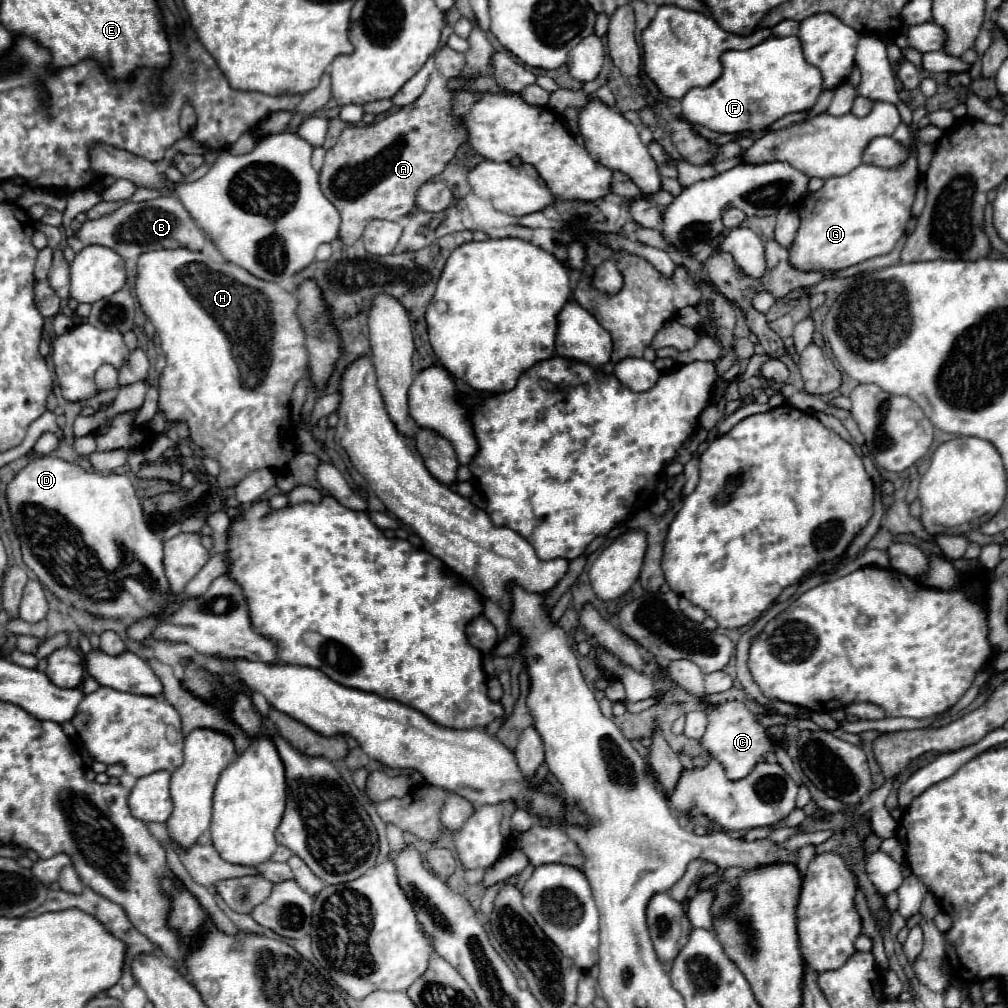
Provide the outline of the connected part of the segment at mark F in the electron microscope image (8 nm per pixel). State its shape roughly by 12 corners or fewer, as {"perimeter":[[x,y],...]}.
{"perimeter":[[797,36],[723,52],[685,120],[759,134],[823,94]]}

